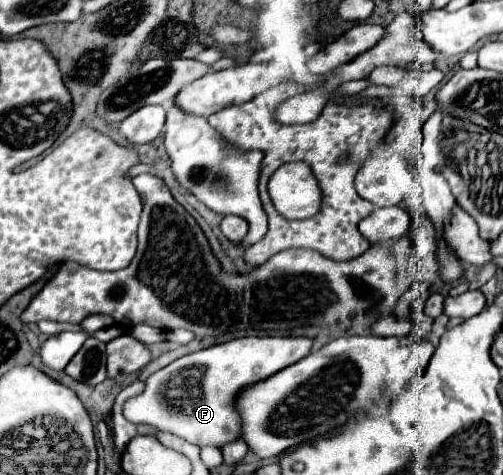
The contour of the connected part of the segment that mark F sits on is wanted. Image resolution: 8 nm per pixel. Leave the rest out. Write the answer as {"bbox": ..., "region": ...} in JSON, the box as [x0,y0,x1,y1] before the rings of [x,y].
{"bbox":[124,337,312,447],"region":[[[240,337],[200,349],[176,359],[146,379],[146,389],[124,403],[124,417],[148,423],[162,431],[178,433],[182,439],[204,447],[222,447],[240,437],[240,415],[234,407],[236,393],[276,371],[300,361],[312,349],[310,337]]]}

